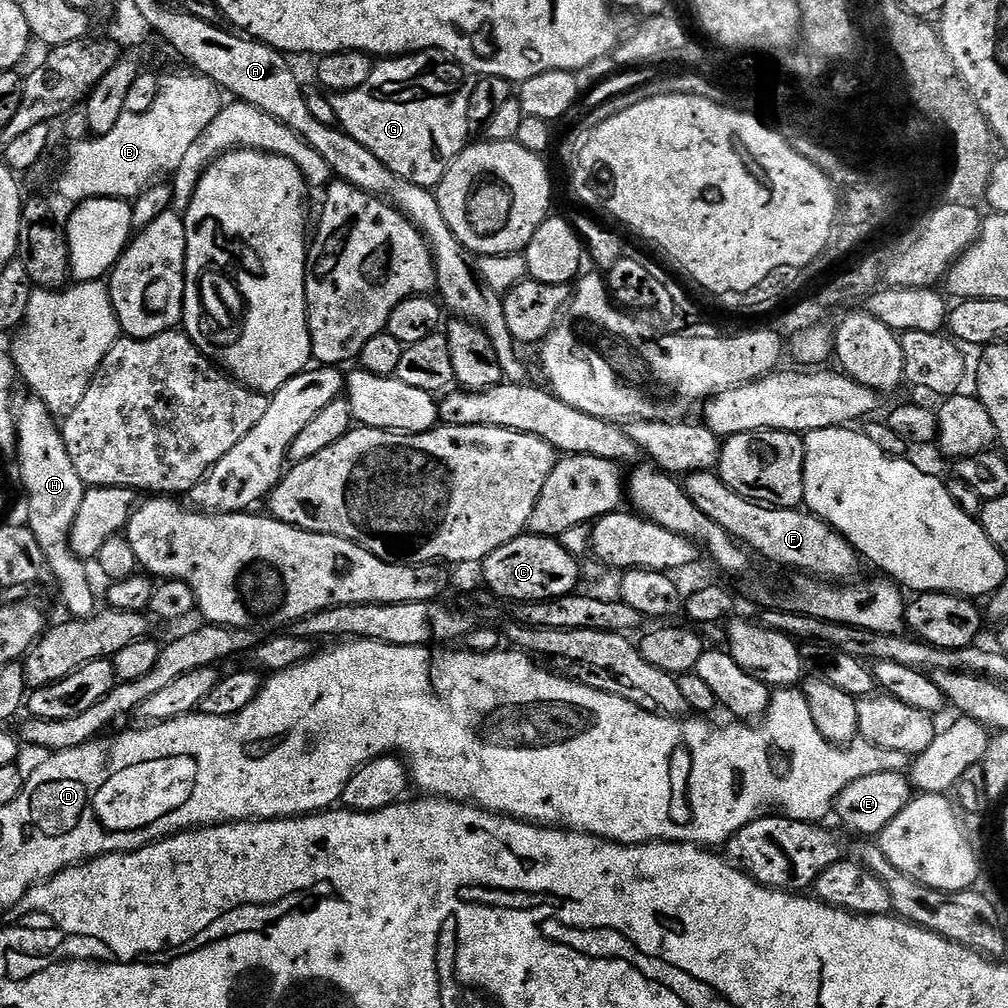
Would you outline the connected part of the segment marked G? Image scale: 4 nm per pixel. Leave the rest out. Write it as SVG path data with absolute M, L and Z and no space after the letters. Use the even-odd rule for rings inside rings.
M439 50L410 52L407 56L393 56L373 63L370 78L366 78L366 82L362 82L362 86L358 86L358 90L335 93L335 95L331 97L331 101L334 106L336 123L347 136L354 138L362 146L366 146L366 150L370 150L374 154L374 158L378 158L382 161L395 176L401 176L410 182L414 182L418 186L432 190L440 183L440 179L446 174L448 167L456 161L458 154L463 152L469 143L468 107L470 106L470 94L472 93L473 83L473 77L470 75L468 69L460 67L452 57L444 55L444 53Z

